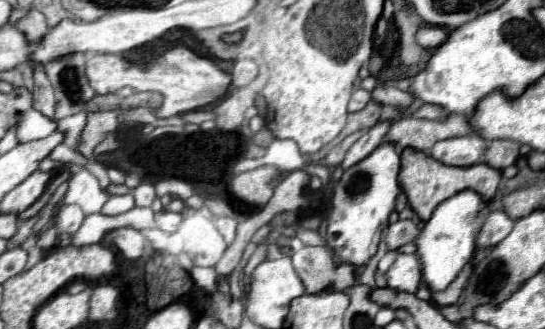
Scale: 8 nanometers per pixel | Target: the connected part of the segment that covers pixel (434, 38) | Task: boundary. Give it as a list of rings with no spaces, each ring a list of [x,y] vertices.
[[[426,25],[426,27],[422,27],[422,29],[418,31],[416,39],[418,39],[418,43],[420,43],[422,47],[434,49],[434,47],[438,47],[438,43],[442,43],[442,39],[446,39],[446,31],[440,29],[440,27],[430,27],[430,25]]]

